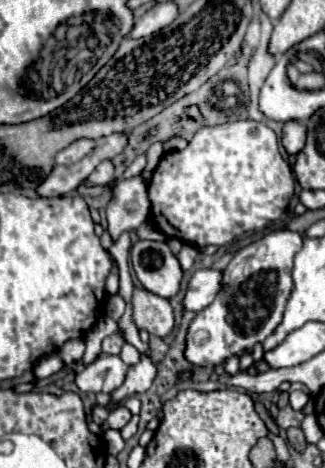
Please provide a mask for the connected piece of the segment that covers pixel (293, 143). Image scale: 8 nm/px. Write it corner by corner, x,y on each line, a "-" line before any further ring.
288,120
282,128
282,146
288,154
298,154
306,140
306,124
298,120

